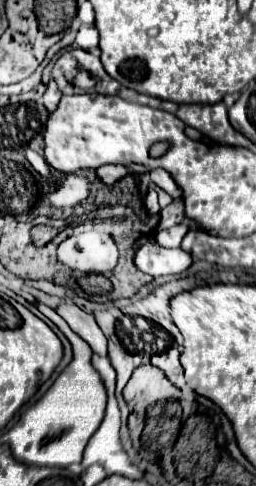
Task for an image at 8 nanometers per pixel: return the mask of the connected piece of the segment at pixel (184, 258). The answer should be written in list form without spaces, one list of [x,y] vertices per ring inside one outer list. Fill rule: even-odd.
[[[147,242],[137,250],[135,264],[141,272],[157,278],[157,276],[171,276],[171,274],[185,272],[193,264],[193,258],[189,252],[183,252],[181,248],[171,250]]]

